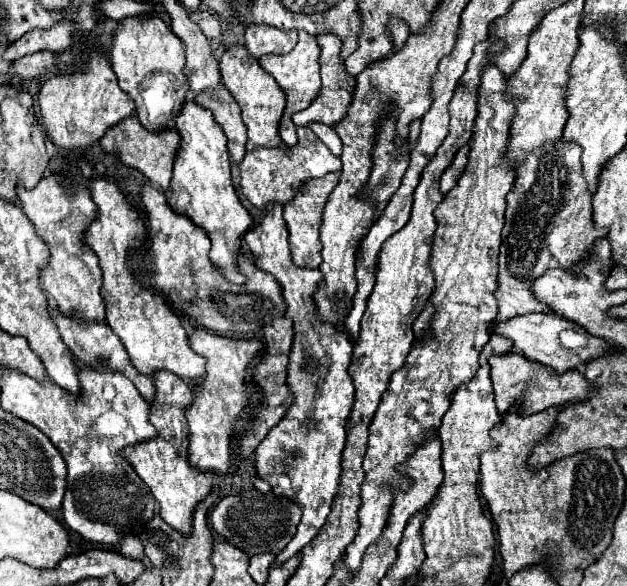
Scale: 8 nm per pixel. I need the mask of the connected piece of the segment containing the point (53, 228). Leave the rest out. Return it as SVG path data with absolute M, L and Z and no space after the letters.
M53 173L43 177L35 189L27 191L23 185L17 187L17 197L21 201L21 209L35 225L37 235L49 247L49 263L41 269L41 283L47 293L53 295L57 307L63 313L73 315L75 319L83 321L99 321L105 323L105 303L99 293L101 289L101 269L97 257L87 251L81 243L83 231L95 217L95 203L89 195L89 189L83 185L75 185L69 175Z

